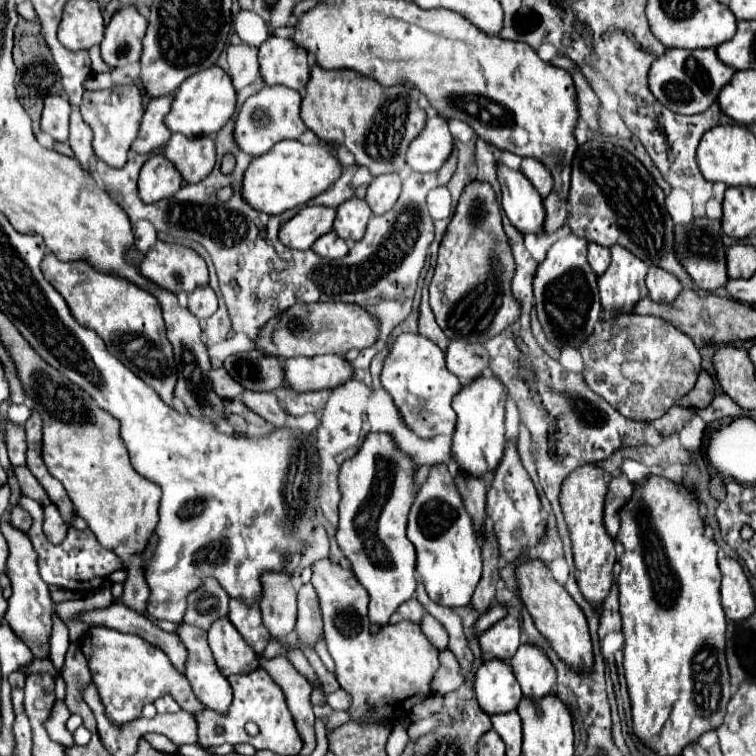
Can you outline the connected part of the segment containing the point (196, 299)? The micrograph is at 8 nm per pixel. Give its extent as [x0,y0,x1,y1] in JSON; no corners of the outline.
[188,286,218,320]

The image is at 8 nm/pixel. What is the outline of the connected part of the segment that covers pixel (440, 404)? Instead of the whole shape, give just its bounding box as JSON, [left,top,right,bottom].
[382,334,462,438]

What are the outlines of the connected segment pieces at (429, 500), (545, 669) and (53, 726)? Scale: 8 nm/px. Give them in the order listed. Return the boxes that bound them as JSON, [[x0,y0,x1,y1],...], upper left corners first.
[[408,464,482,608],[510,642,556,698],[46,700,76,748]]

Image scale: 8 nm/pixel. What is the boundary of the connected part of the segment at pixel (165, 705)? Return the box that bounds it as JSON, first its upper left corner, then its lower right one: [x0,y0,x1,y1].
[154,696,180,714]

